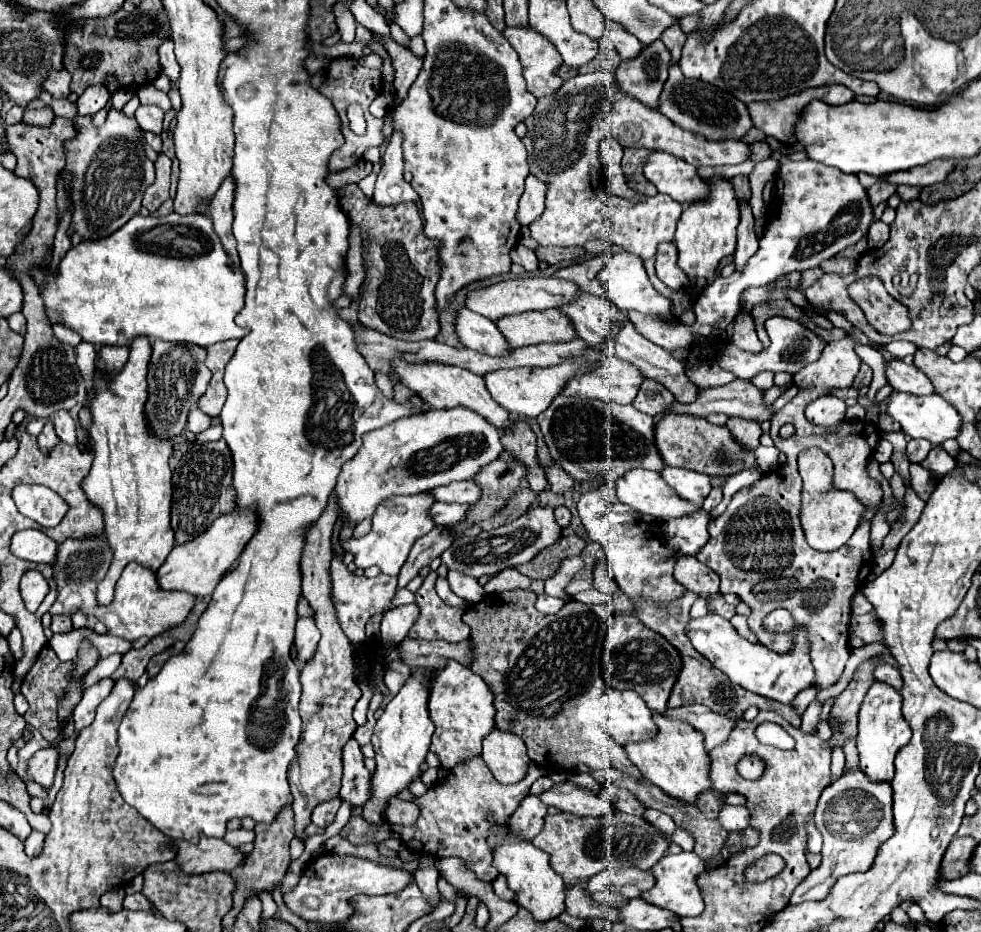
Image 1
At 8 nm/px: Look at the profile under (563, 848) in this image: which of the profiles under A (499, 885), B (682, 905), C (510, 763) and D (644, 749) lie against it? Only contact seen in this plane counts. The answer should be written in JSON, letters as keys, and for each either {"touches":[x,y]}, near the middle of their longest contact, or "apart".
{"A":"apart","B":{"touches":[657,861]},"C":"apart","D":"apart"}

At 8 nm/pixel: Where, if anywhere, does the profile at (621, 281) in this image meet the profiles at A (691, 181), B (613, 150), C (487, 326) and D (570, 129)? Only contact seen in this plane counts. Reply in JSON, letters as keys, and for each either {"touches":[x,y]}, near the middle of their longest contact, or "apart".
{"A":"apart","B":"apart","C":"apart","D":{"touches":[631,253]}}

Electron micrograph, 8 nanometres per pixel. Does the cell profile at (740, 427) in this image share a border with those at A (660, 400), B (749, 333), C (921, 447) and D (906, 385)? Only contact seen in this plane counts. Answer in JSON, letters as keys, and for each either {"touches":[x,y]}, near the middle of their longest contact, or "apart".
{"A":"apart","B":"apart","C":"apart","D":"apart"}

